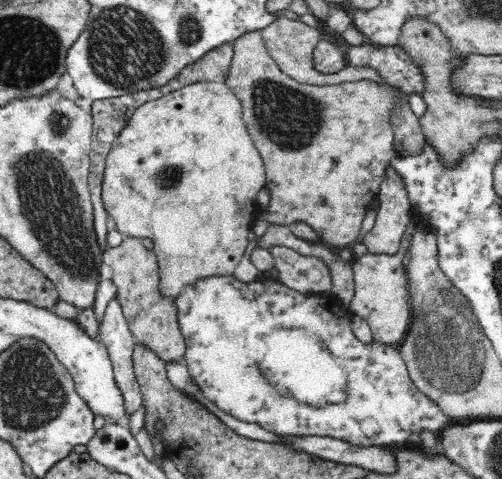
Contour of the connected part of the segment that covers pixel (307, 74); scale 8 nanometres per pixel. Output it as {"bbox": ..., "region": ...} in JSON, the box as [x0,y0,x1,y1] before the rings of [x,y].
{"bbox":[260,17,385,86],"region":[[[277,17],[269,26],[260,29],[264,45],[279,70],[292,78],[299,84],[313,84],[315,86],[331,86],[331,84],[341,84],[355,80],[370,80],[377,84],[384,84],[385,79],[379,75],[375,69],[367,66],[353,66],[348,64],[335,74],[323,74],[313,67],[313,50],[320,43],[321,32],[315,27],[308,26],[302,21],[287,19],[286,17]]]}

